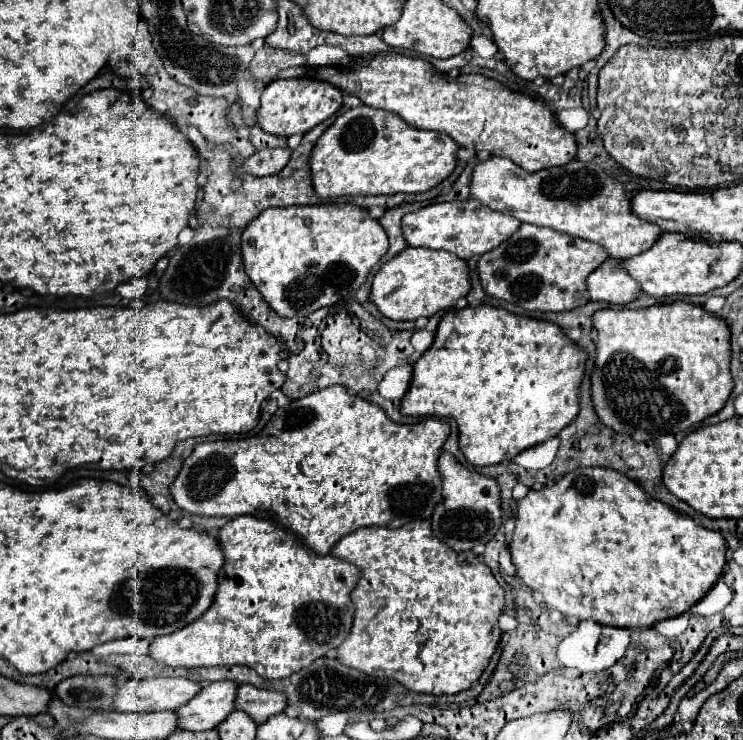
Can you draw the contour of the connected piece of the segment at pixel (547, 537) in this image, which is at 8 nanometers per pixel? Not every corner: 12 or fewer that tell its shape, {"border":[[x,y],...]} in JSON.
{"border":[[617,471],[515,507],[515,575],[635,629],[715,585],[725,541]]}

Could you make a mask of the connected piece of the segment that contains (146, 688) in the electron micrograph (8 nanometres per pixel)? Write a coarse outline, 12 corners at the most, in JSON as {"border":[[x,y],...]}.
{"border":[[183,677],[117,687],[111,709],[175,711],[201,689]]}

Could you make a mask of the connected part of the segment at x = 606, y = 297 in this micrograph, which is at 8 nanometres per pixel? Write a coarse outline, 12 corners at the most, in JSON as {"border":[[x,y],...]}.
{"border":[[619,259],[587,277],[593,301],[627,305],[641,289]]}

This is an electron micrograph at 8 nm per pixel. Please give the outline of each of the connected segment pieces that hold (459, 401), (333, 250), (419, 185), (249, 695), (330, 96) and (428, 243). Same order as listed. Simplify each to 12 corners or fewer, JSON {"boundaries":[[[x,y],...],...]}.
{"boundaries":[[[449,309],[399,409],[511,461],[579,413],[587,355],[549,321]],[[267,209],[243,267],[279,317],[349,297],[387,253],[365,209]],[[393,113],[339,115],[309,155],[323,201],[429,191],[459,147]],[[239,685],[235,709],[255,723],[287,707],[285,695]],[[279,79],[261,93],[257,123],[305,135],[339,111],[325,81]],[[449,201],[401,219],[411,247],[467,261],[521,221],[481,203]]]}

